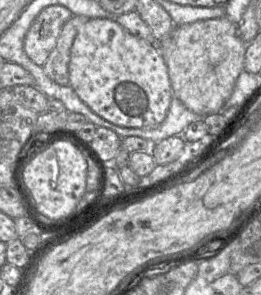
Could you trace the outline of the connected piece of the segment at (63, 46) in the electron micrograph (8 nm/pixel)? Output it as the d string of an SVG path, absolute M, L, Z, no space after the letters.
M71 16L63 25L54 49L42 65L44 73L59 85L69 85L68 64L70 50L78 30L87 19L86 16Z

